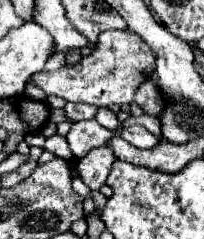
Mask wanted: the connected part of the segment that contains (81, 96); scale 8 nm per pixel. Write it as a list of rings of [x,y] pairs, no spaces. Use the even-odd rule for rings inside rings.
[[[108,30],[100,34],[98,46],[92,54],[82,58],[76,66],[62,66],[56,72],[38,72],[30,82],[38,84],[46,96],[60,96],[68,102],[84,102],[94,106],[132,104],[134,94],[142,80],[154,74],[154,52],[146,46],[138,34],[130,30]]]

